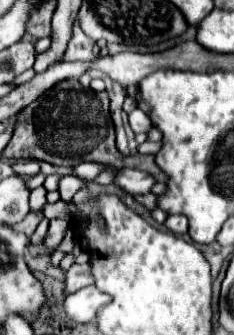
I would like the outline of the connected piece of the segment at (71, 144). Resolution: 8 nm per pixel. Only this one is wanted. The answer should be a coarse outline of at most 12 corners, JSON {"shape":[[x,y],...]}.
{"shape":[[62,81],[16,119],[18,157],[126,167],[108,95]]}

